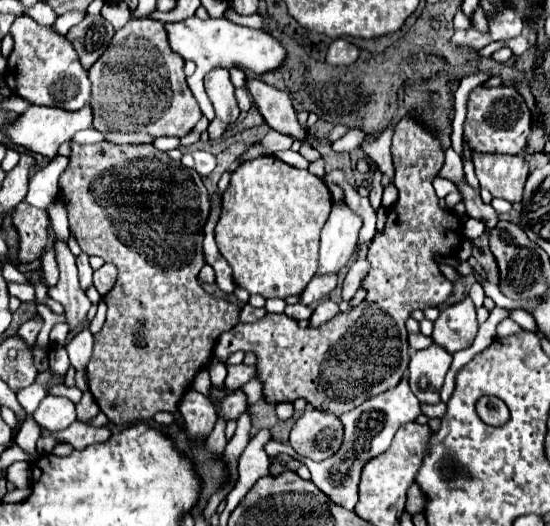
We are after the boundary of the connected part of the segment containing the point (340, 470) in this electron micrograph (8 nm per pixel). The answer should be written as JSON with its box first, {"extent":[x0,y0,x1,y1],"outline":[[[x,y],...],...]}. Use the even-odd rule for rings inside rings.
{"extent":[304,378,420,510],"outline":[[[404,378],[396,388],[388,390],[388,392],[384,392],[384,394],[380,394],[380,396],[374,396],[374,398],[366,400],[364,404],[360,404],[358,408],[354,408],[354,410],[342,414],[342,416],[340,416],[340,422],[342,422],[342,426],[344,426],[342,446],[340,446],[340,450],[338,450],[334,456],[330,456],[328,460],[322,460],[322,462],[318,462],[318,464],[308,464],[308,462],[304,462],[304,464],[308,466],[308,470],[310,470],[310,474],[312,474],[310,480],[312,480],[312,482],[318,486],[318,490],[324,492],[334,504],[338,504],[338,506],[342,506],[342,508],[346,508],[346,510],[354,510],[354,506],[356,506],[356,502],[358,502],[358,482],[360,482],[360,472],[362,472],[362,468],[364,468],[372,458],[380,456],[380,454],[390,446],[390,442],[392,442],[396,430],[398,430],[402,424],[412,422],[416,416],[420,416],[420,402],[418,402],[418,398],[414,398],[414,394],[412,394],[412,390],[410,390],[406,378]]]}

